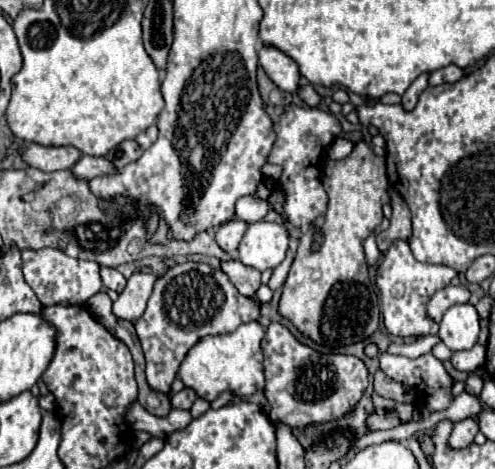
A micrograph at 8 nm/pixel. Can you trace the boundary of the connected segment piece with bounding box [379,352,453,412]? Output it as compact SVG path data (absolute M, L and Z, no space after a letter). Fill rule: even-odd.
M383 352L379 356L379 368L399 384L415 386L421 396L421 406L429 412L439 412L451 406L453 402L453 378L447 374L441 360L431 352L419 358L393 356Z

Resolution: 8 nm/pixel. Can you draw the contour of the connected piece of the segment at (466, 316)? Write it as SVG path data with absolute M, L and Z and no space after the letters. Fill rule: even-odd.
M471 304L451 306L439 322L437 336L453 352L471 350L477 344L479 336L479 314L475 306Z

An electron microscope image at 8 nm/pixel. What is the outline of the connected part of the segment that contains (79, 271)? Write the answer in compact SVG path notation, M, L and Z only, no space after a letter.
M41 248L41 250L23 250L23 276L25 282L33 288L43 306L55 304L85 304L85 300L101 290L99 264L89 260L79 260L67 256L59 248Z

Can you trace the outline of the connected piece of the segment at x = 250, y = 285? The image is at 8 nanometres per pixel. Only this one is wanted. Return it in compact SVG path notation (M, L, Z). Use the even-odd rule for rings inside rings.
M221 260L221 270L229 276L233 286L243 294L243 296L255 296L257 288L261 286L259 280L259 270L249 268L241 264L239 260Z

